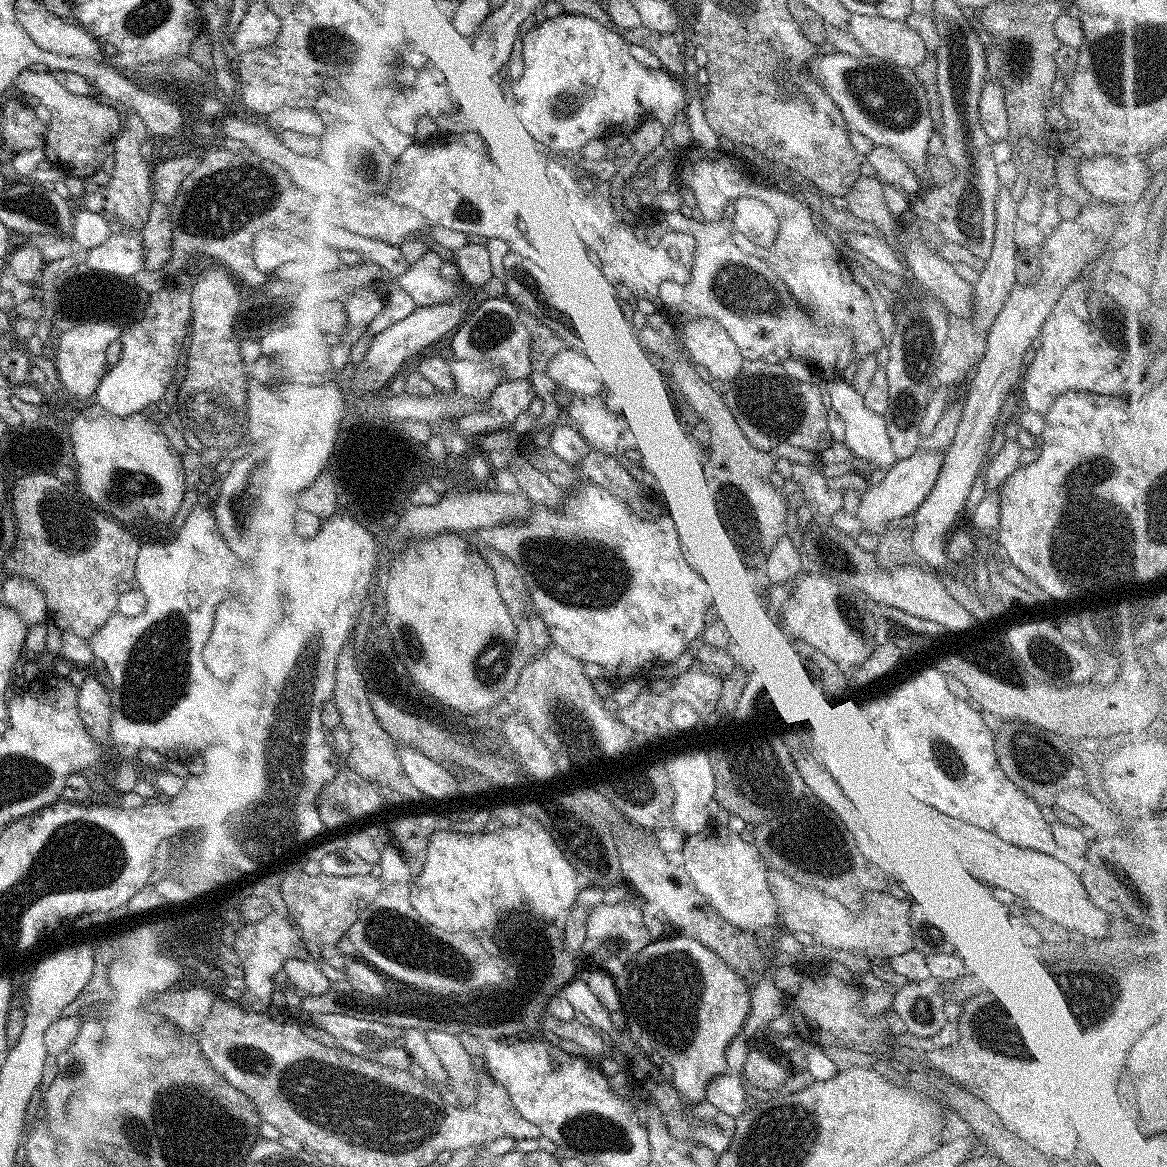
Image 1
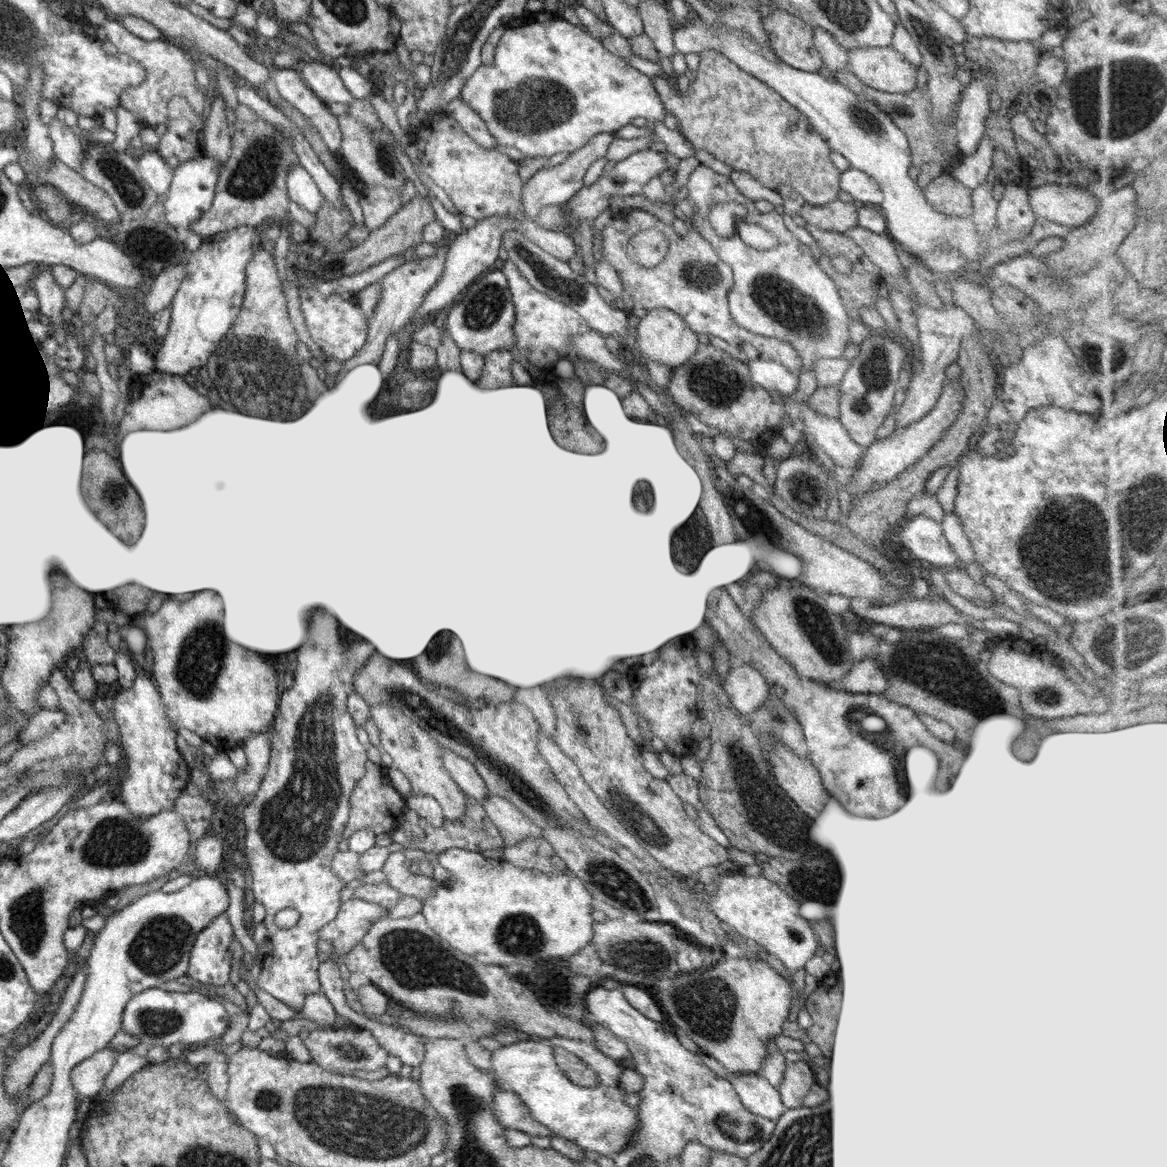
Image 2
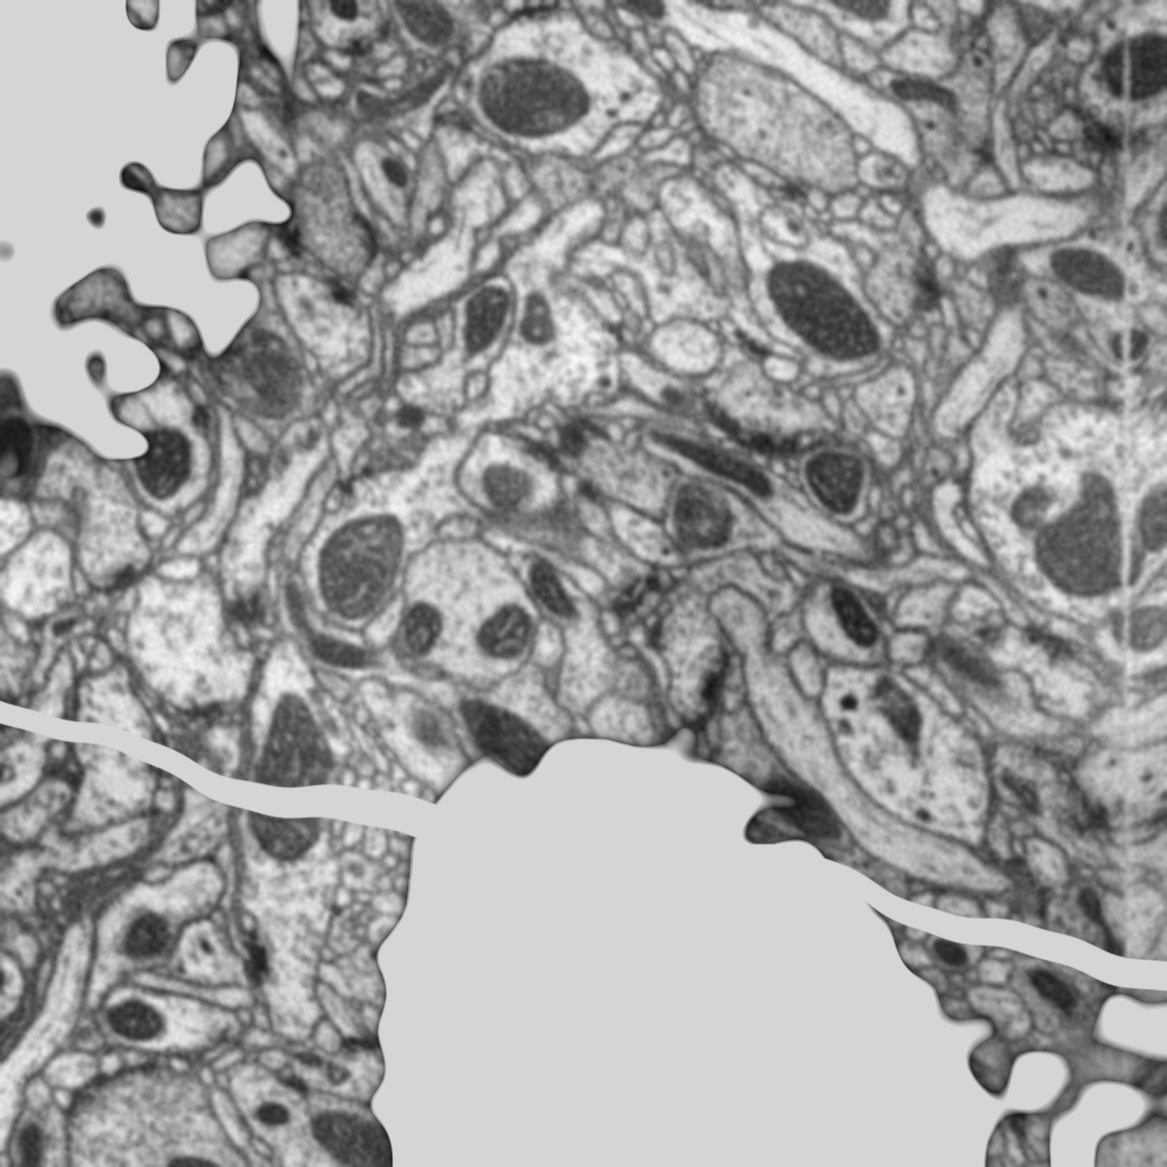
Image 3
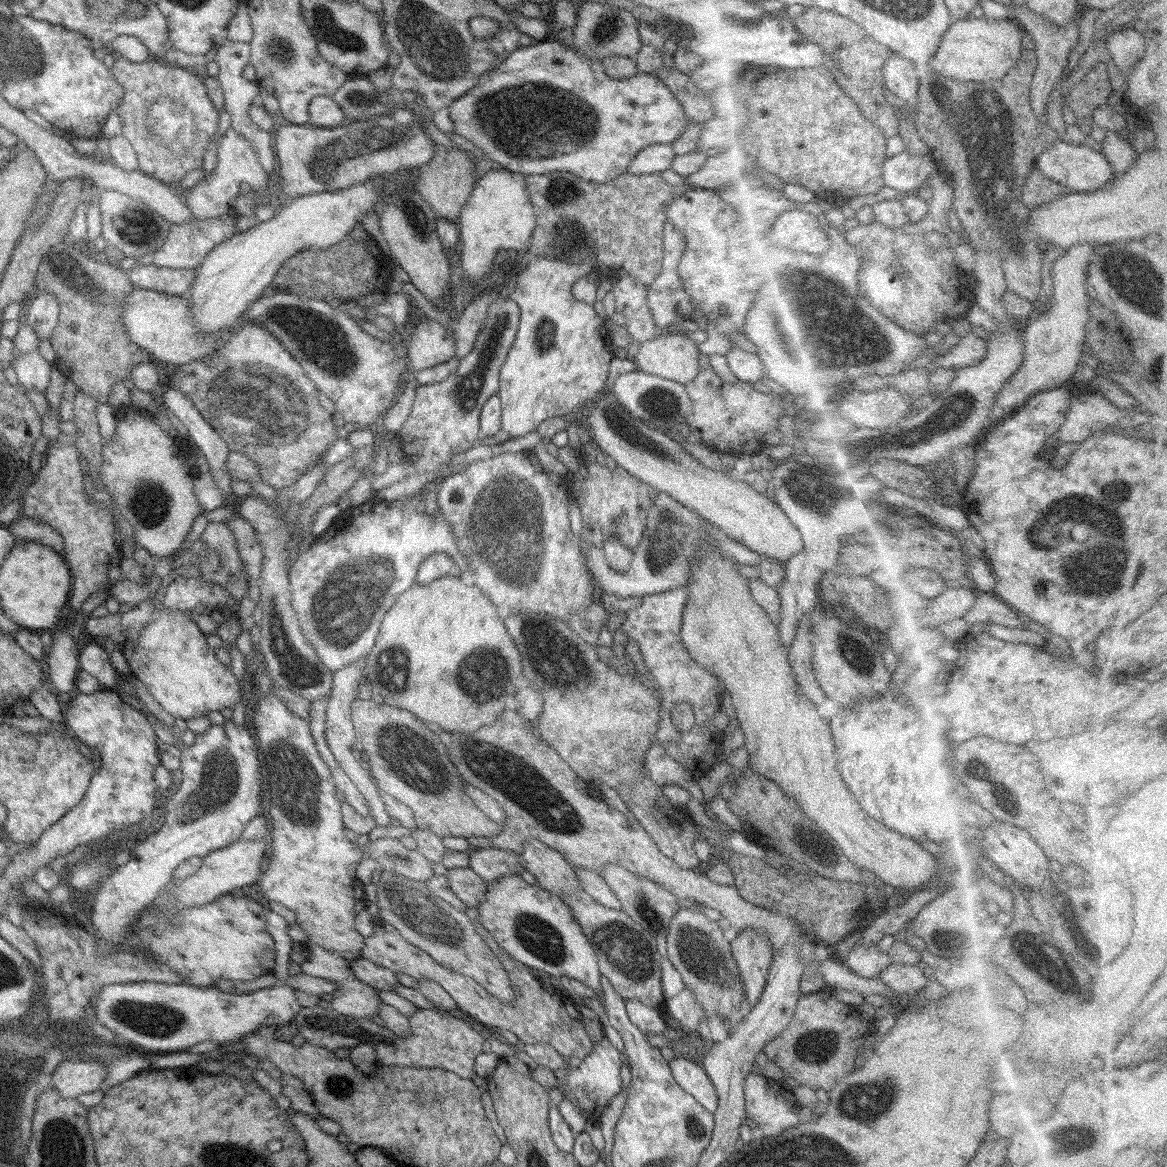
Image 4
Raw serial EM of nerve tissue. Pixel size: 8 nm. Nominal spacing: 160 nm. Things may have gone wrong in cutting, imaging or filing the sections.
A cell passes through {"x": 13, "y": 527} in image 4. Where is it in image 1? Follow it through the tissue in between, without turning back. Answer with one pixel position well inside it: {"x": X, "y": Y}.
{"x": 28, "y": 601}

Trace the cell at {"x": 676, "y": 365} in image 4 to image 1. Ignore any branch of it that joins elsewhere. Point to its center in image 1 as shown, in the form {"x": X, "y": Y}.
{"x": 708, "y": 342}

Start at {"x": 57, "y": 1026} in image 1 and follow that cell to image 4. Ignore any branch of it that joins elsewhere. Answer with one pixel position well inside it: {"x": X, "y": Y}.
{"x": 73, "y": 1078}

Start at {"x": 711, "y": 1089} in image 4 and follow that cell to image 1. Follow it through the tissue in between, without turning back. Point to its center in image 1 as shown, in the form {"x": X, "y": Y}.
{"x": 727, "y": 1094}

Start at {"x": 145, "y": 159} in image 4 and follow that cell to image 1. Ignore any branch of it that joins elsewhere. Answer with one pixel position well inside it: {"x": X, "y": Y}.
{"x": 81, "y": 133}

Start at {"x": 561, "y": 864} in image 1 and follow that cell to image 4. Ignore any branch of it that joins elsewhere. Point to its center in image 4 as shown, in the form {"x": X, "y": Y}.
{"x": 531, "y": 925}

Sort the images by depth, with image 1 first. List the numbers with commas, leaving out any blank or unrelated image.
1, 2, 3, 4

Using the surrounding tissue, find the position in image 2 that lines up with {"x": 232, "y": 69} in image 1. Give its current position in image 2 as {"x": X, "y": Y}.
{"x": 271, "y": 17}

